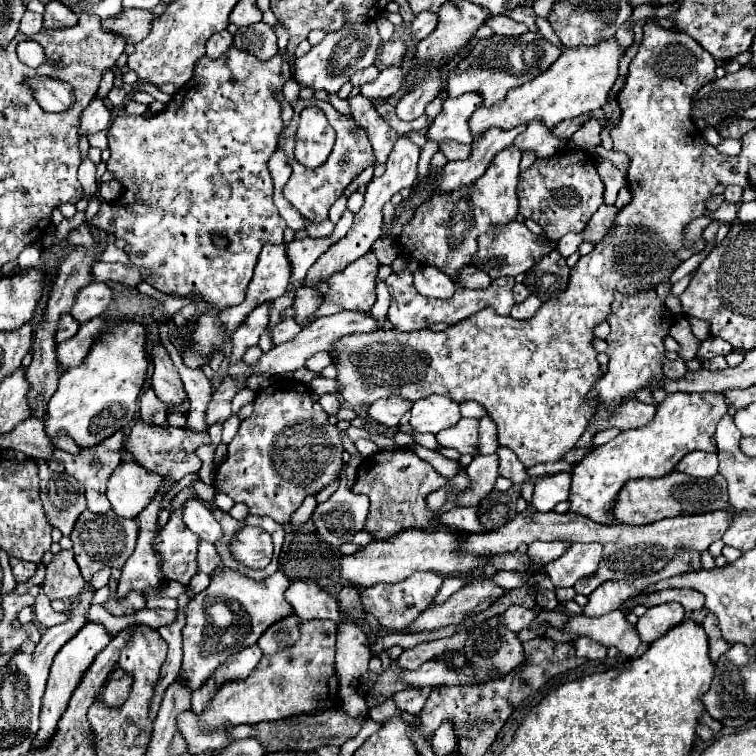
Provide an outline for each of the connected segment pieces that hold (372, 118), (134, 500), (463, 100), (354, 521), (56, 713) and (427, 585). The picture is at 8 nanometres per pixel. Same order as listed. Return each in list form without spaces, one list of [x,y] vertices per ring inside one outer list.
[[[356,95],[356,97],[350,97],[348,103],[352,109],[354,121],[358,123],[358,127],[362,127],[366,131],[366,135],[372,143],[376,165],[384,165],[398,139],[398,133],[388,125],[388,121],[384,121],[376,113],[376,109],[372,107],[372,103],[366,97]]]
[[[120,463],[108,479],[108,501],[120,517],[136,517],[154,497],[162,479],[138,463]]]
[[[466,93],[456,99],[446,99],[440,115],[432,119],[426,139],[438,145],[446,139],[458,143],[472,143],[472,135],[466,121],[480,105],[482,105],[482,97],[478,93]]]
[[[342,483],[328,501],[318,503],[312,521],[326,543],[340,547],[350,541],[354,533],[364,529],[368,507],[370,503],[366,495],[356,495]]]
[[[86,623],[86,627],[82,627],[82,631],[78,631],[78,635],[74,635],[74,639],[70,639],[70,643],[64,643],[62,649],[58,651],[58,655],[54,657],[54,663],[50,667],[50,677],[46,683],[46,691],[42,697],[42,711],[40,711],[40,729],[34,737],[32,743],[32,751],[38,751],[42,747],[46,747],[46,743],[50,743],[50,739],[54,737],[54,731],[58,729],[58,719],[62,719],[70,695],[74,693],[74,689],[78,687],[82,675],[86,673],[86,669],[90,667],[90,663],[94,661],[94,657],[110,643],[112,635],[108,633],[108,629],[100,623]]]
[[[420,571],[400,583],[392,583],[392,585],[378,583],[378,585],[362,591],[364,611],[372,613],[380,621],[380,625],[386,627],[388,631],[404,631],[424,609],[428,609],[428,605],[434,601],[436,593],[442,587],[442,581],[444,581],[444,577],[434,571]]]

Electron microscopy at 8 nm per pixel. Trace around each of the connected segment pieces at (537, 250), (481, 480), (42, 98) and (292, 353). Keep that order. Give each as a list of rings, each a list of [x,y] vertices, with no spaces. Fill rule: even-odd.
[[[512,221],[508,225],[500,225],[494,227],[494,231],[482,235],[478,239],[478,253],[474,257],[474,267],[480,271],[486,271],[492,279],[504,277],[504,275],[518,275],[518,273],[526,273],[532,265],[538,263],[538,259],[542,259],[542,255],[548,255],[552,249],[556,249],[556,243],[548,241],[546,237],[538,237],[534,235],[524,223]]]
[[[476,455],[466,467],[470,475],[470,489],[458,497],[462,507],[476,507],[482,497],[486,497],[498,477],[498,457],[496,455]]]
[[[40,77],[28,81],[36,89],[36,99],[44,111],[60,113],[74,105],[74,91],[68,83],[52,77]]]
[[[340,311],[336,315],[330,317],[318,317],[314,323],[306,325],[290,343],[272,347],[268,353],[262,353],[260,357],[260,371],[268,373],[268,375],[276,375],[276,373],[286,373],[286,371],[296,371],[300,367],[304,367],[306,359],[312,357],[318,351],[332,351],[334,343],[350,333],[370,333],[376,331],[376,323],[374,317],[370,315],[362,315],[358,311]]]

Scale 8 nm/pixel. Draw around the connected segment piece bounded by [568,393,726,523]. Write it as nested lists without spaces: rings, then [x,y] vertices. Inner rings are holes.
[[[670,393],[664,403],[656,407],[656,415],[650,425],[622,431],[610,443],[594,447],[574,467],[568,513],[588,517],[596,523],[612,523],[614,499],[618,499],[622,485],[638,477],[664,477],[672,473],[678,461],[690,451],[716,451],[714,429],[722,415],[726,415],[722,393]]]

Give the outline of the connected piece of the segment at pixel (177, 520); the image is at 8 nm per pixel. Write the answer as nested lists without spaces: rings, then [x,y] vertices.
[[[180,505],[162,527],[158,539],[154,541],[154,549],[162,555],[164,579],[188,585],[198,572],[196,556],[200,538],[182,523],[182,507],[184,505]]]

